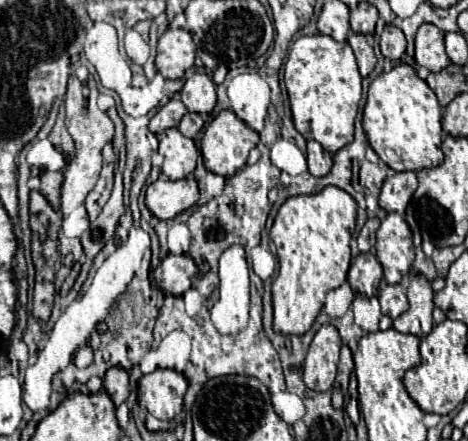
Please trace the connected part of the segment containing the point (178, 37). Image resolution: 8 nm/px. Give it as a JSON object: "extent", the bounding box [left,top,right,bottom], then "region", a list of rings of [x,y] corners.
{"extent":[156,29,196,79],"region":[[[168,29],[156,47],[156,69],[164,79],[180,79],[194,65],[196,45],[186,29]]]}

